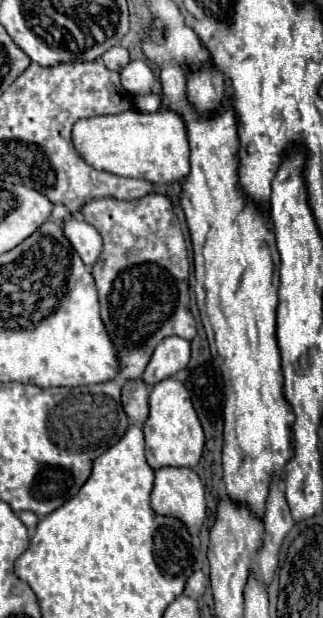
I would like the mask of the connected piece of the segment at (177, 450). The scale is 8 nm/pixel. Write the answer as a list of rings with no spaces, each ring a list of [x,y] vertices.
[[[177,379],[159,381],[149,393],[149,417],[143,423],[145,457],[153,471],[163,467],[195,467],[203,453],[203,429],[189,401],[189,391]]]

